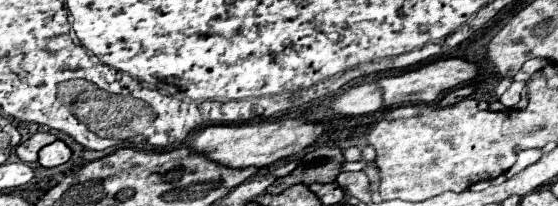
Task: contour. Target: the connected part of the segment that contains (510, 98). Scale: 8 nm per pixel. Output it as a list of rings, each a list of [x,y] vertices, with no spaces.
[[[512,82],[512,86],[500,96],[500,102],[502,102],[506,108],[514,108],[514,106],[518,104],[518,100],[520,100],[520,92],[522,92],[522,88],[524,88],[524,84],[520,84],[520,82]]]

